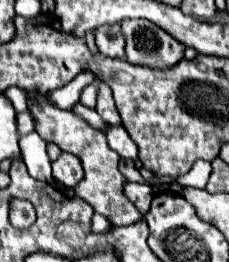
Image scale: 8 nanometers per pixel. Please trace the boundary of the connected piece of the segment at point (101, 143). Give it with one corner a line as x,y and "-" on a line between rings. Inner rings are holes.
32,92
30,98
32,98
30,100
30,112
36,118
36,132
46,142
54,142
64,152
70,152
70,154
74,154
74,156
78,156
82,160
84,178
74,186
76,196
86,200
96,212
108,216
112,226
128,226
128,224
138,222
142,218
142,214
138,212
138,208
122,192
122,186
124,186
126,178
118,170
120,156
118,156
118,152
114,152
108,146
106,136
100,130
92,128
86,120
78,118
76,114
72,114
68,110
60,110
56,106
50,106
42,96

